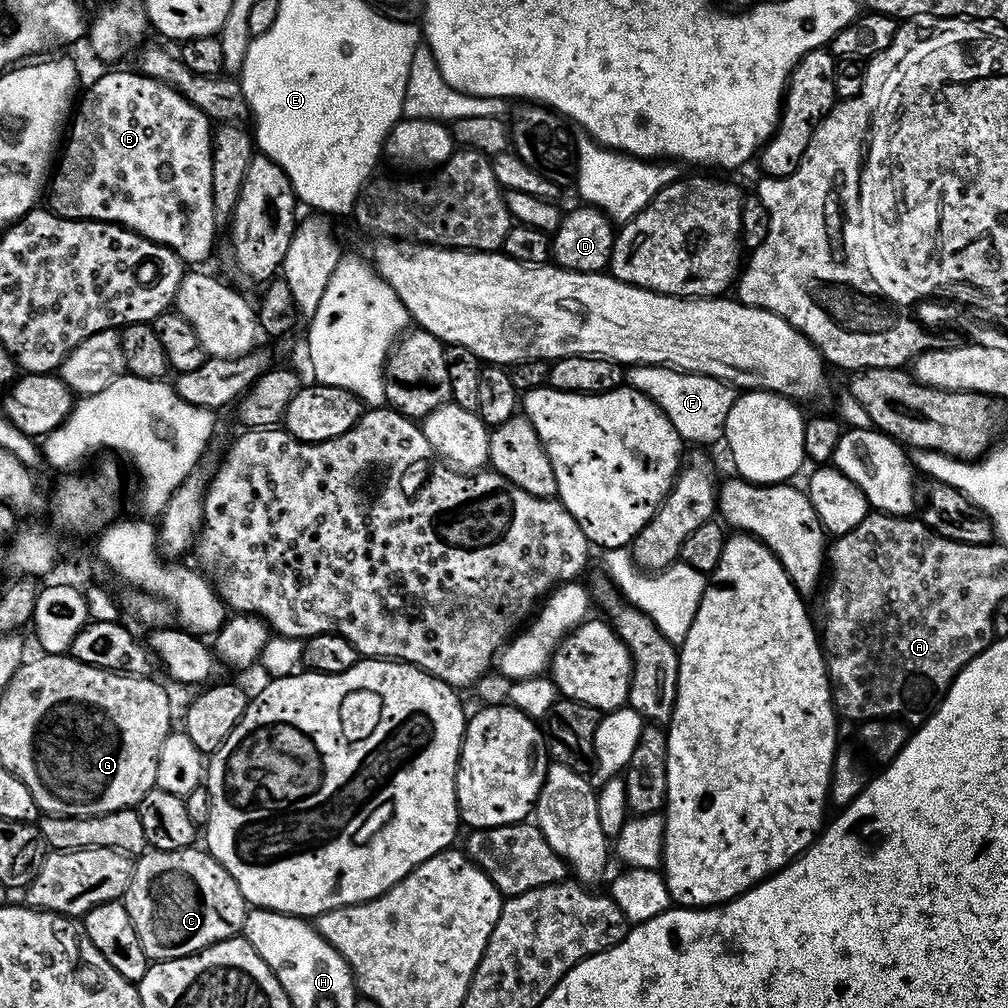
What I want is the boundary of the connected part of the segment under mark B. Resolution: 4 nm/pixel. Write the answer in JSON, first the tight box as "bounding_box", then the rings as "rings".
{"bounding_box":[46,70,218,265],"rings":[[[139,70],[104,72],[85,92],[83,89],[75,105],[74,115],[71,117],[70,127],[67,129],[66,139],[63,141],[62,151],[58,156],[58,163],[51,173],[50,183],[46,188],[47,207],[57,216],[64,216],[67,220],[106,220],[114,224],[121,224],[124,228],[129,228],[132,232],[146,237],[147,240],[153,240],[155,244],[165,244],[167,248],[180,255],[185,265],[203,265],[200,263],[211,254],[212,247],[216,244],[216,223],[218,223],[214,210],[214,194],[210,186],[213,131],[214,128],[208,116],[202,114],[198,106],[194,106],[181,92],[175,92],[170,86],[144,75]]]}

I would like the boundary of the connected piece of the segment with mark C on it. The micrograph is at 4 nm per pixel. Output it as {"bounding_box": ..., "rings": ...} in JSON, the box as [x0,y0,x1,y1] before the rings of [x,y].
{"bounding_box":[122,846,246,962],"rings":[[[191,846],[182,849],[170,850],[169,852],[160,852],[155,850],[145,851],[143,856],[135,857],[132,866],[132,877],[128,883],[128,888],[125,890],[122,902],[126,906],[126,914],[130,914],[130,922],[134,922],[134,930],[138,934],[138,942],[142,942],[142,950],[148,955],[149,961],[155,962],[158,960],[173,960],[174,958],[182,958],[194,954],[203,948],[209,948],[211,944],[216,944],[219,940],[228,940],[232,936],[241,935],[244,918],[246,913],[246,901],[244,895],[238,890],[238,886],[234,882],[234,878],[217,863],[206,850],[200,852],[196,846]]]}

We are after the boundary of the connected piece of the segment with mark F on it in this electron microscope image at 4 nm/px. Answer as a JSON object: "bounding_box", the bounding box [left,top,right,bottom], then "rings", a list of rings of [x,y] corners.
{"bounding_box":[626,364,738,446],"rings":[[[637,364],[629,367],[626,372],[627,387],[637,388],[643,396],[649,398],[659,406],[670,418],[674,430],[680,435],[681,441],[692,443],[692,446],[708,446],[715,440],[719,441],[724,434],[726,414],[730,414],[730,406],[734,406],[738,395],[737,389],[722,380],[715,380],[712,376],[700,376],[696,372],[679,372],[674,374],[674,368],[665,368],[659,364]]]}

